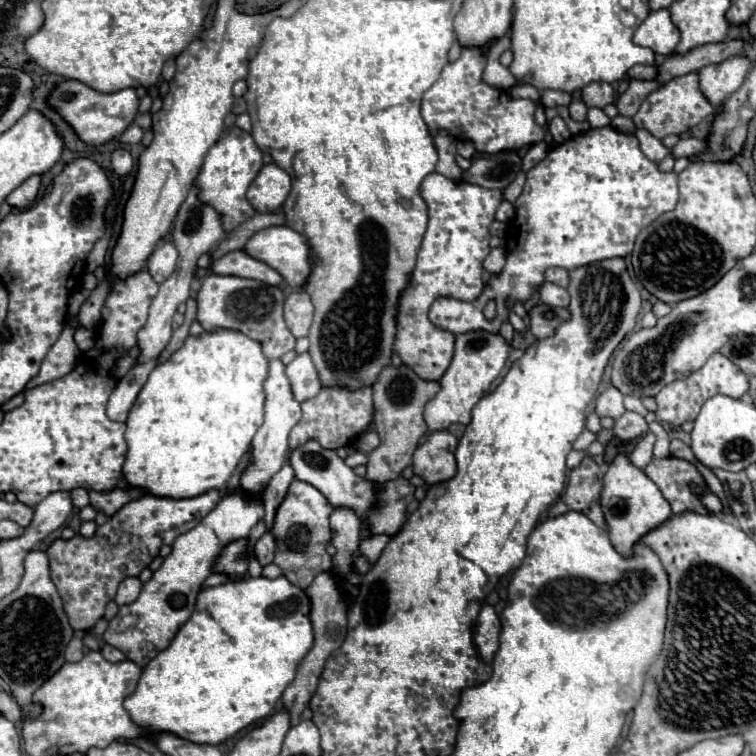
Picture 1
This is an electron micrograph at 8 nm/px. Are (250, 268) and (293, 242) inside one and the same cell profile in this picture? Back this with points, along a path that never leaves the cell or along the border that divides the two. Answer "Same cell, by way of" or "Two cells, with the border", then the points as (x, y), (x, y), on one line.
Two cells, with the border (243, 250), (254, 259), (267, 263), (272, 269), (279, 271), (283, 277), (283, 283)

